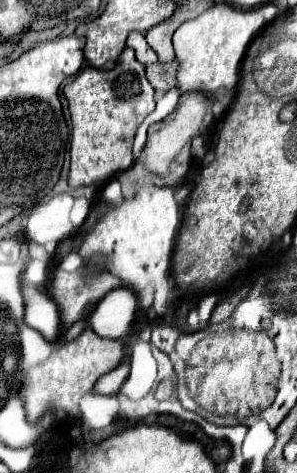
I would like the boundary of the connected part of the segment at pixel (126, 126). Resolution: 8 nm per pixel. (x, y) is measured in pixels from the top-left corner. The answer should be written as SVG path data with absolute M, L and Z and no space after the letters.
M124 49L110 73L86 67L64 87L72 117L72 149L70 149L70 187L102 183L112 173L126 171L132 163L132 141L138 125L154 111L154 89L146 79L144 65L134 57L132 49Z

